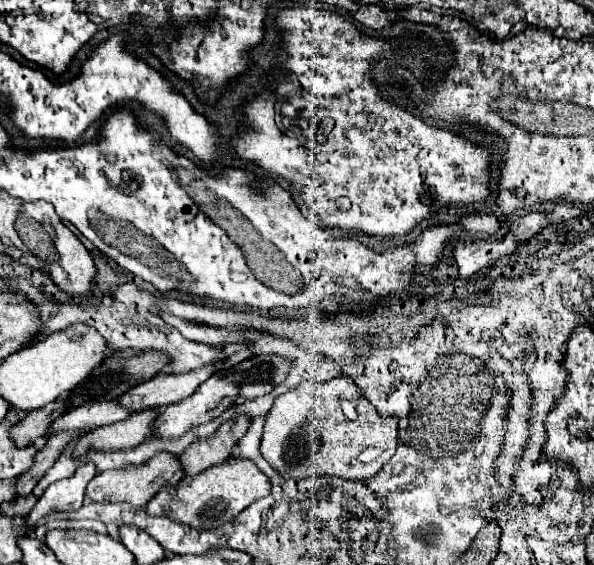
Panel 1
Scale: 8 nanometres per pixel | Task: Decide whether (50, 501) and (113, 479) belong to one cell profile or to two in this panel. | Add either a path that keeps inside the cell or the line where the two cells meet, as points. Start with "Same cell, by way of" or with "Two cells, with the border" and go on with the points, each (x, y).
Two cells, with the border (86, 500), (85, 490), (87, 484), (96, 476), (96, 474)

